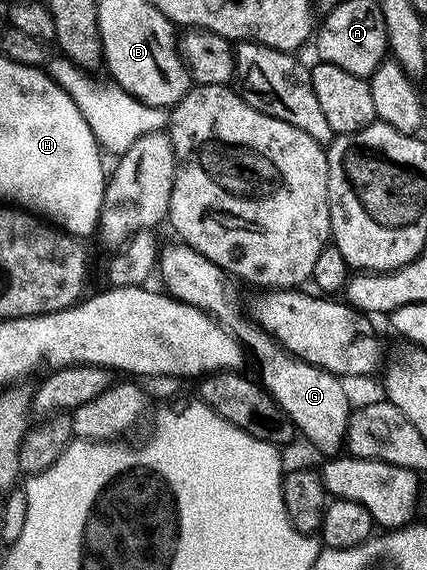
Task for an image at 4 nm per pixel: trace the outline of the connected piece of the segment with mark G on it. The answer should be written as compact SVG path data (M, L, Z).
M174 241L171 247L163 246L158 256L156 271L159 276L162 274L161 286L169 294L196 309L207 311L215 321L237 337L238 342L253 358L254 355L258 358L257 378L266 388L266 392L278 402L280 409L288 413L301 438L303 435L322 457L337 456L345 448L352 402L350 403L350 395L342 384L345 382L339 376L297 359L264 328L247 316L246 320L242 316L242 303L238 300L238 291L230 284L233 283L231 276L200 253L196 253L196 249L186 246L181 241Z

